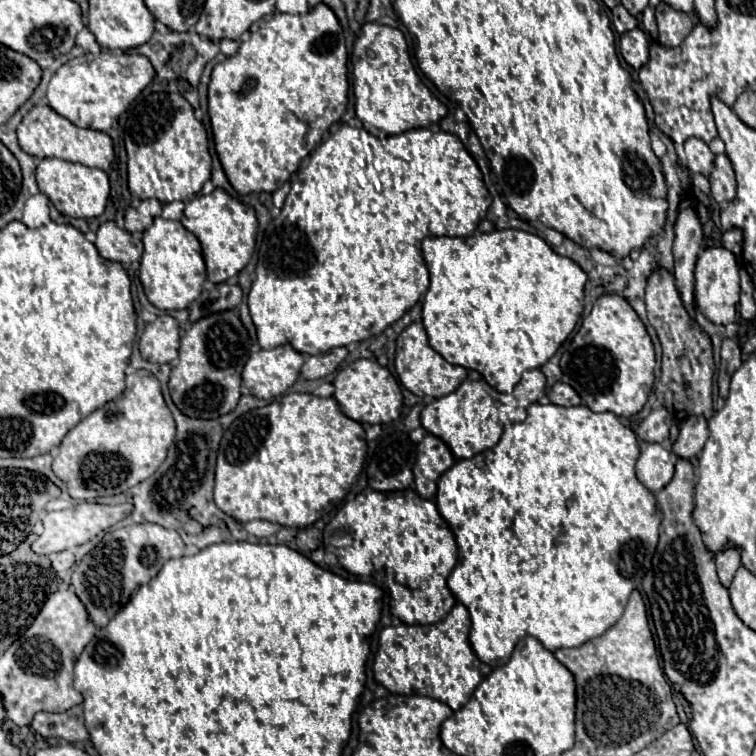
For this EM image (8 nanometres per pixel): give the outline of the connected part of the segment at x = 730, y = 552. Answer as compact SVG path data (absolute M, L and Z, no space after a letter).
M725 548L717 552L717 574L723 586L729 586L737 568L741 566L741 556L737 548Z

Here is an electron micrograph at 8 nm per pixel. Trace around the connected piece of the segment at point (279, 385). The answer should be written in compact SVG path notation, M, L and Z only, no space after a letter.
M291 344L250 355L243 370L245 388L263 400L281 396L295 384L305 358Z

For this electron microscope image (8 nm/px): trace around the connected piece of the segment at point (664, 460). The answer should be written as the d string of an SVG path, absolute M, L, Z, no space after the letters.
M649 444L637 460L637 478L651 490L659 492L673 478L675 460L663 444Z

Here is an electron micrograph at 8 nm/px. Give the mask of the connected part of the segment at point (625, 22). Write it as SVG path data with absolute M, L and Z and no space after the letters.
M619 4L617 8L613 8L613 26L615 26L615 30L617 30L619 34L623 34L623 32L627 32L631 26L637 26L637 22L635 22L635 18Z

